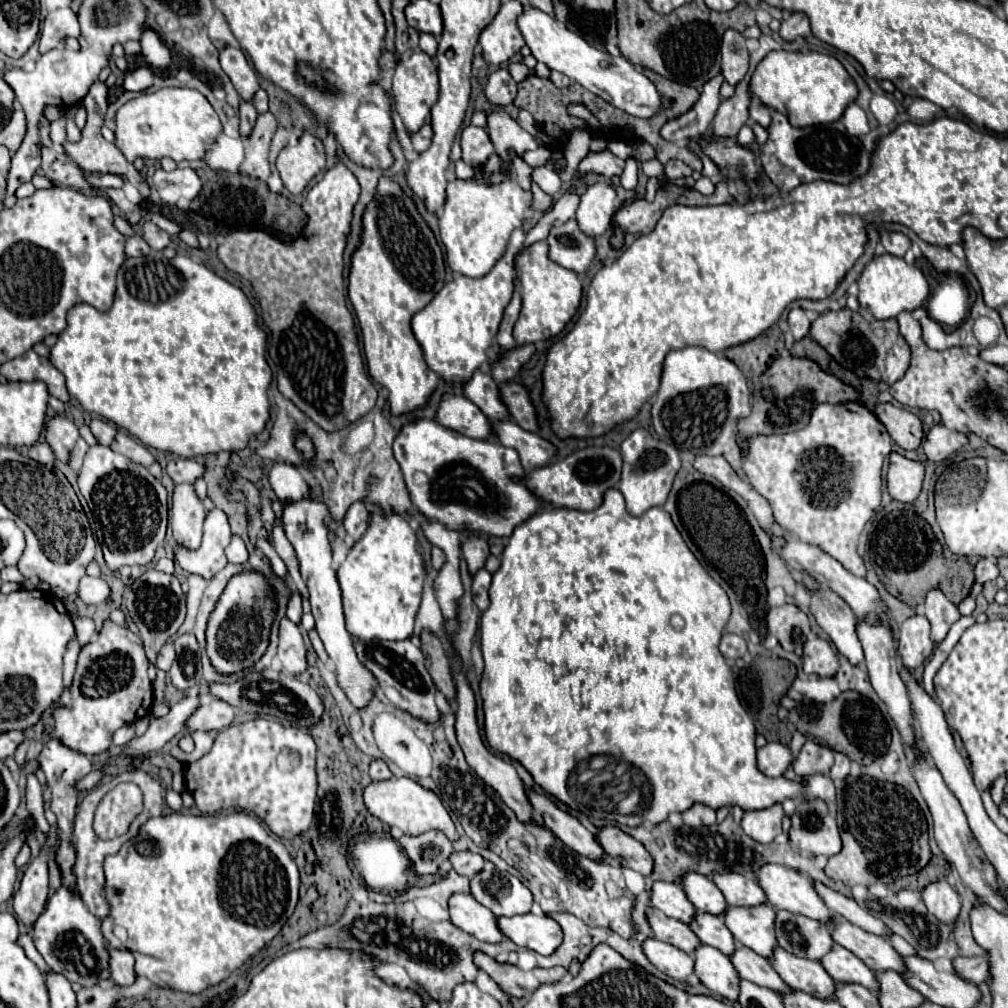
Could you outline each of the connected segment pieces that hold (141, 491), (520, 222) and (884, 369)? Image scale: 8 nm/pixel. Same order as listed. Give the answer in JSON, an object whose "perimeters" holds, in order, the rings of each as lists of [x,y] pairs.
{"perimeters":[[[[90,446],[84,464],[78,474],[78,486],[82,496],[86,498],[94,518],[100,522],[100,530],[96,532],[98,542],[104,552],[104,562],[108,570],[120,570],[122,566],[142,566],[148,564],[154,558],[154,552],[158,544],[164,540],[166,532],[166,488],[162,486],[160,480],[156,480],[148,468],[136,466],[130,458],[124,458],[122,454],[112,452],[108,446]]],[[[490,154],[488,160],[476,168],[476,176],[468,180],[448,182],[446,204],[440,212],[440,236],[446,246],[446,260],[454,272],[470,278],[484,276],[496,260],[504,254],[510,234],[516,228],[526,226],[532,210],[532,194],[522,190],[512,176],[504,178],[500,184],[488,184],[490,174],[498,174],[504,160],[498,154]]],[[[842,308],[842,310],[836,310],[836,312],[830,310],[830,312],[820,314],[812,322],[810,334],[844,368],[856,372],[858,376],[868,376],[872,380],[884,380],[886,384],[894,384],[908,370],[910,348],[908,348],[906,340],[902,338],[896,320],[884,322],[884,330],[886,330],[884,340],[874,336],[872,330],[874,330],[874,320],[872,322],[864,320],[860,314],[852,312],[850,308]]]]}

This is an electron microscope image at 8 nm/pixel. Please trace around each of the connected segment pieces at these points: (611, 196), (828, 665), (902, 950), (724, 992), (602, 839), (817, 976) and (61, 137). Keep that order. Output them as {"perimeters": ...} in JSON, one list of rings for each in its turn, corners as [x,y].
{"perimeters":[[[[604,180],[590,184],[580,196],[580,206],[576,210],[578,226],[588,236],[596,238],[608,230],[616,208],[618,208],[618,198],[612,184]]],[[[814,636],[808,642],[804,642],[804,672],[806,674],[818,674],[818,676],[834,676],[838,670],[838,656],[832,650],[830,642]]],[[[888,934],[888,938],[886,938],[888,942],[890,942],[890,946],[900,954],[900,956],[910,956],[910,954],[916,954],[914,952],[914,948],[904,940],[904,938],[900,938],[898,934]]],[[[700,944],[700,950],[694,954],[694,974],[710,990],[718,990],[720,996],[736,1000],[740,976],[734,970],[730,958],[720,950],[708,944]]],[[[616,826],[598,828],[596,842],[600,842],[606,856],[610,854],[610,858],[618,860],[620,866],[640,872],[644,876],[652,872],[652,856],[646,852],[646,848],[638,840],[624,834],[620,828]]],[[[774,946],[772,956],[768,960],[790,988],[808,992],[816,998],[834,998],[834,980],[826,974],[820,962],[788,954],[780,946]]],[[[64,118],[56,120],[50,124],[50,140],[56,142],[64,142],[66,140],[66,130],[64,130]]]]}

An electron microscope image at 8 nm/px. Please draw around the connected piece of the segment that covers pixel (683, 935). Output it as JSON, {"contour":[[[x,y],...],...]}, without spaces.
{"contour":[[[650,908],[646,918],[648,918],[648,924],[654,932],[654,938],[668,942],[688,954],[694,954],[694,948],[700,944],[700,940],[684,922],[676,922],[674,918],[660,914],[660,910],[656,910],[656,908]]]}

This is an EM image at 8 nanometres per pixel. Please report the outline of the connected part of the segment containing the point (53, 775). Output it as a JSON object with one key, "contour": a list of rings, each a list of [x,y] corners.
{"contour":[[[48,740],[38,756],[38,762],[40,762],[40,768],[44,770],[46,774],[46,780],[48,780],[48,786],[52,790],[52,810],[56,814],[56,830],[58,830],[58,846],[56,846],[56,862],[58,862],[58,868],[60,868],[60,874],[62,874],[62,886],[68,886],[68,890],[72,890],[74,894],[78,894],[78,886],[76,886],[76,874],[72,870],[74,862],[76,862],[76,848],[72,846],[72,822],[74,822],[74,816],[76,816],[76,806],[78,806],[78,798],[76,798],[76,790],[72,788],[74,782],[82,776],[86,776],[92,768],[90,760],[80,754],[80,752],[74,752],[70,748],[66,748],[62,742],[58,740]]]}

